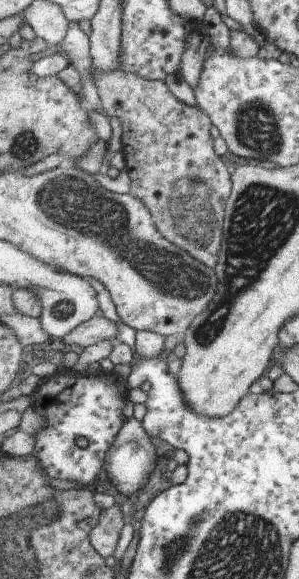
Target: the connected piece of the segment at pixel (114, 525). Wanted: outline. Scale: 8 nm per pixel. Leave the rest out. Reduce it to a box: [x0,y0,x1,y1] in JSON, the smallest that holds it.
[91,503,126,558]

